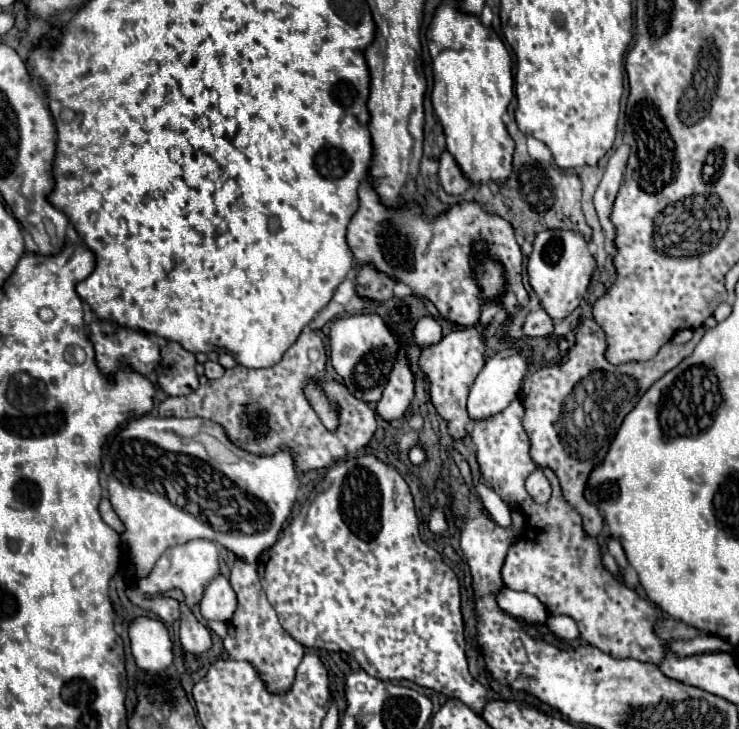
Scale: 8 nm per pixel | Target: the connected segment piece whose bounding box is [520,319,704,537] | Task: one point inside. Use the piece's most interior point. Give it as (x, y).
(573, 408)

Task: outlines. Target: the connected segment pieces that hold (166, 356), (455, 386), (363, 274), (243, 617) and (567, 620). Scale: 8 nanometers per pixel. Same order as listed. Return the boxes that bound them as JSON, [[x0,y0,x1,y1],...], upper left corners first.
[[156,341,198,395],[418,327,486,441],[356,265,394,301],[224,559,304,693],[546,615,580,641]]

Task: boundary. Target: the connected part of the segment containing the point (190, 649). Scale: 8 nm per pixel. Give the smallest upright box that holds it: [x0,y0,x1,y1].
[180,603,212,657]

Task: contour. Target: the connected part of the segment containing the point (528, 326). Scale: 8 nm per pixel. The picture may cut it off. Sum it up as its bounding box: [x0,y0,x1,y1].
[522,309,554,337]

